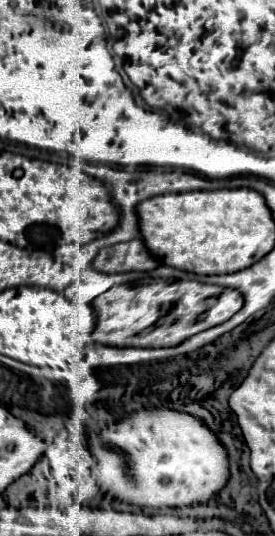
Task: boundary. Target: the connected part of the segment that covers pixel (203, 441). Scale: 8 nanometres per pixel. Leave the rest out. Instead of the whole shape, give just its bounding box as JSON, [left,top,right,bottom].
[51,409,229,509]

